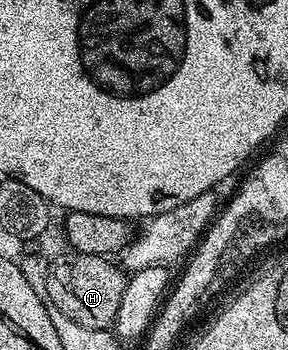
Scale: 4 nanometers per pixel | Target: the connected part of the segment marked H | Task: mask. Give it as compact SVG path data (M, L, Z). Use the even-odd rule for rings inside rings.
M73 251L67 254L67 257L54 257L50 261L47 291L52 303L82 327L109 330L116 319L116 311L120 311L120 299L124 299L127 274L109 256Z

